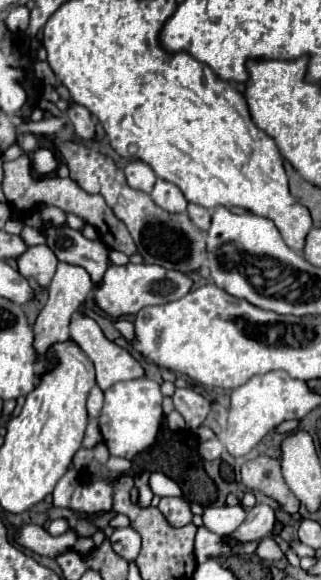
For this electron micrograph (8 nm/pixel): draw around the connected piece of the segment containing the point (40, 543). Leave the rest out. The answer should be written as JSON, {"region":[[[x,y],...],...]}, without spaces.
{"region":[[[23,525],[19,529],[17,541],[23,547],[31,549],[33,553],[37,553],[37,555],[57,559],[61,553],[67,553],[67,551],[73,549],[73,545],[77,541],[77,535],[75,535],[73,529],[69,529],[67,533],[53,537],[43,527],[39,527],[39,525]]]}

